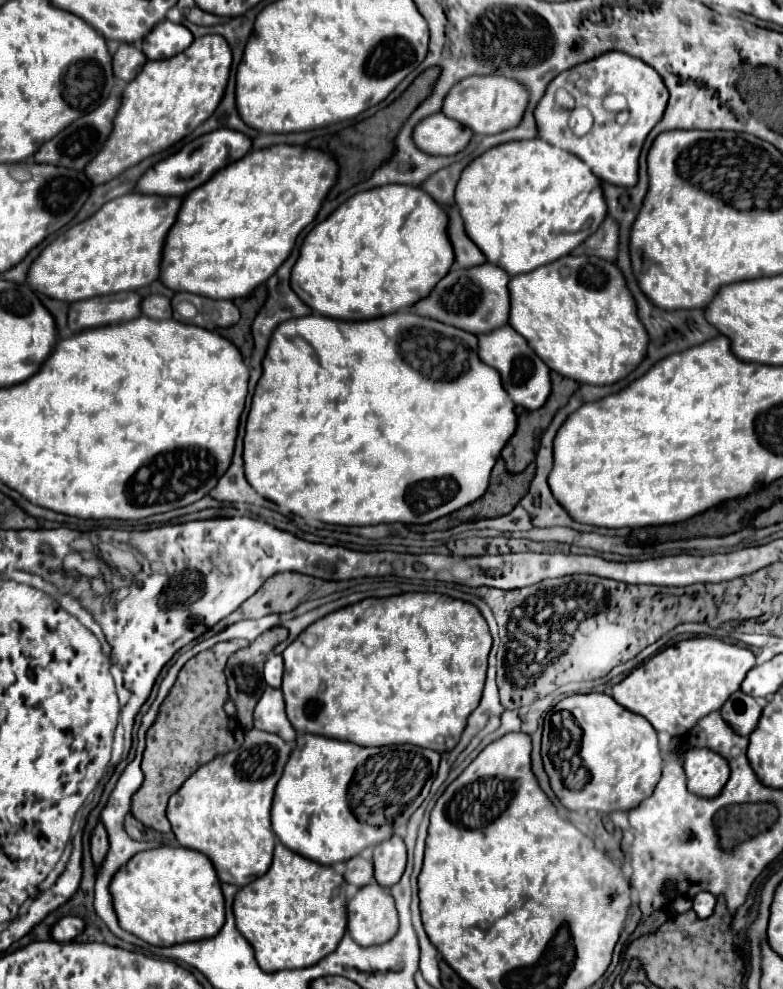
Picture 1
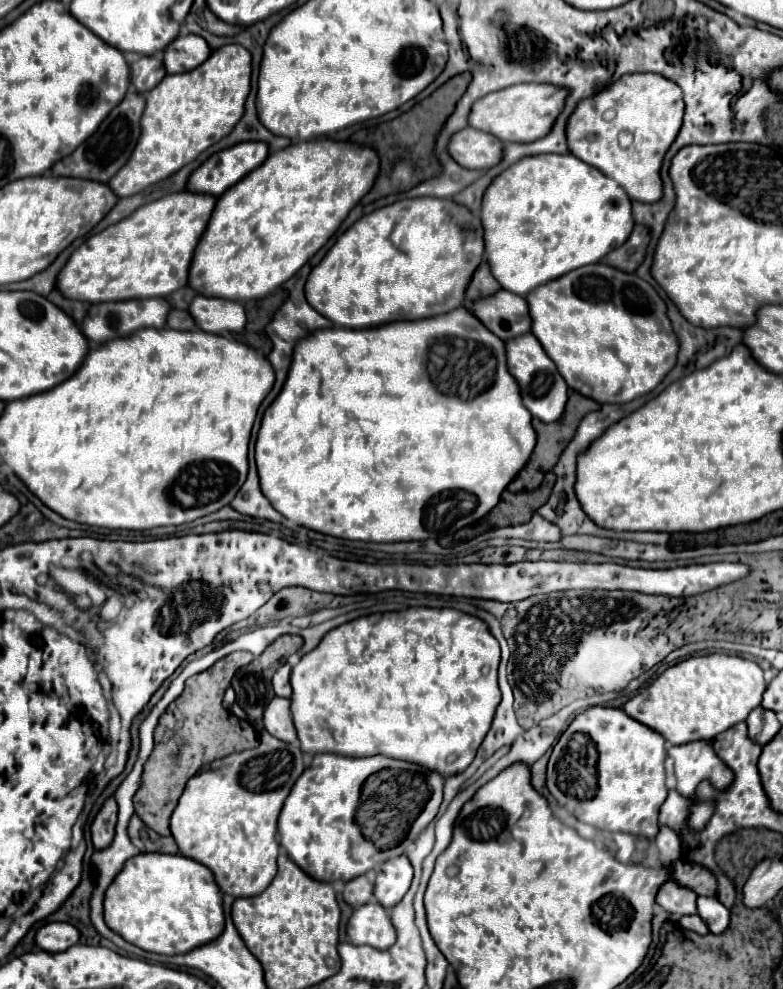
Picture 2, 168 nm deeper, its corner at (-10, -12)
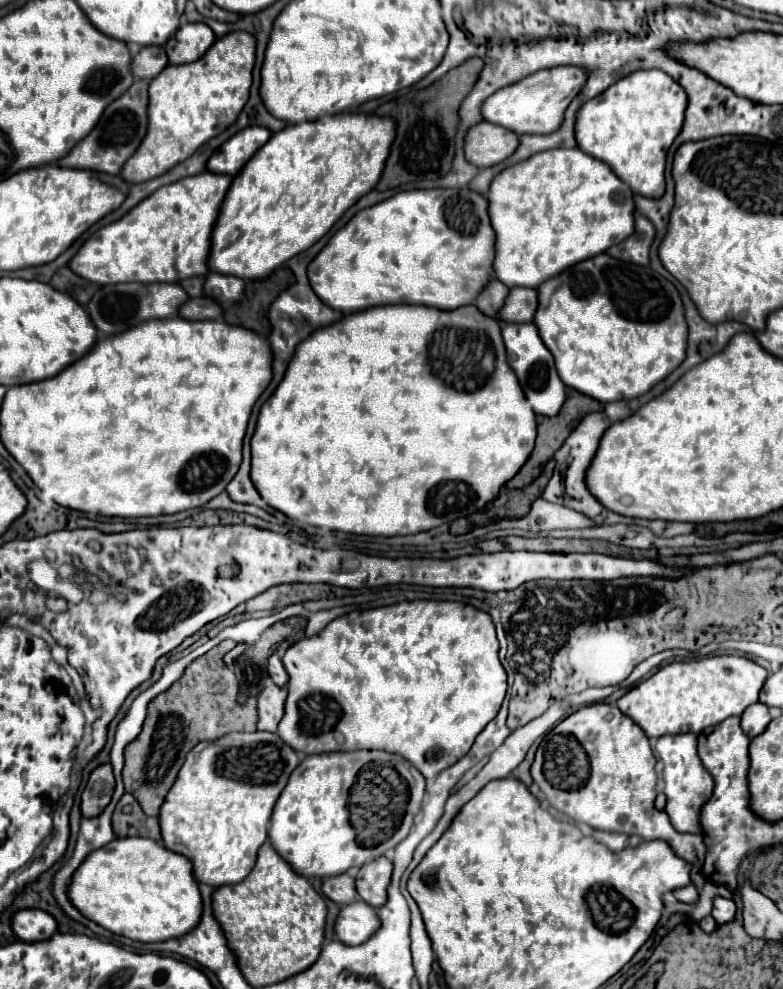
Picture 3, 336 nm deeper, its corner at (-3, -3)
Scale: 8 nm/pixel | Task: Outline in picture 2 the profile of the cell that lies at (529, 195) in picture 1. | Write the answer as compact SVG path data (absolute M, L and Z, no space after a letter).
M570 153L524 157L496 175L484 191L480 219L484 227L484 253L488 265L492 267L492 275L502 289L522 297L526 297L534 287L544 285L572 269L598 263L608 251L620 247L634 227L630 199L620 185Z

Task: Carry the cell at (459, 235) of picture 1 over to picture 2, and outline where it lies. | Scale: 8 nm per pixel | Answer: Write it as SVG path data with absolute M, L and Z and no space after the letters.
M482 261L482 265L476 269L476 273L472 275L472 281L466 289L466 297L468 299L476 299L480 295L492 295L500 289L500 285L496 283L496 279L490 273L490 267L486 261Z

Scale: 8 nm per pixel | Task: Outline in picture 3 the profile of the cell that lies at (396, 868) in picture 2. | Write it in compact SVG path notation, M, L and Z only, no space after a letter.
M379 856L373 862L361 866L357 874L357 894L361 896L363 902L367 902L373 908L379 908L387 902L387 886L391 880L391 870L393 864L385 856Z

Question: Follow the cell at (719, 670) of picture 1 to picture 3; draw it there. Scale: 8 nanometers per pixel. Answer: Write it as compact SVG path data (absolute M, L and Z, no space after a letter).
M705 656L691 662L671 662L659 668L651 678L631 688L617 700L617 708L629 716L649 738L661 738L665 734L699 734L709 726L723 722L729 716L741 716L747 706L759 700L759 692L767 680L767 670L743 656Z

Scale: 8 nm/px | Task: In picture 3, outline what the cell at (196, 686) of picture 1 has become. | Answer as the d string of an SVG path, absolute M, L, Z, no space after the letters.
M225 640L205 656L191 662L183 676L165 692L149 702L147 718L143 722L141 734L125 748L125 768L123 782L125 792L131 792L145 814L157 816L159 808L175 782L179 768L185 762L187 752L201 740L217 740L227 732L255 732L257 710L255 698L247 698L245 704L237 702L239 684L235 674L223 664L223 656L235 646L235 642Z

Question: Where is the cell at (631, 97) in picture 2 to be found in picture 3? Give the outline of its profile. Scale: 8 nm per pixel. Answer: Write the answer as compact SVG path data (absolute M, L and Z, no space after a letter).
M633 72L577 112L577 144L583 152L609 164L635 194L661 198L665 194L667 150L681 132L685 108L685 90L665 72Z

